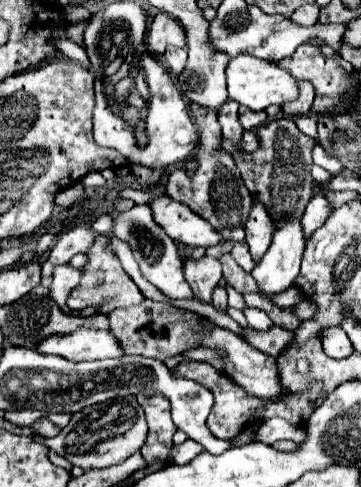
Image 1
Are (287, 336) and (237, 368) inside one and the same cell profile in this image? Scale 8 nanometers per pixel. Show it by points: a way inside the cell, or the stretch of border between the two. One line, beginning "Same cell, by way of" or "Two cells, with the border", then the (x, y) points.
Two cells, with the border (243, 337), (250, 345), (259, 349), (262, 353), (277, 358)

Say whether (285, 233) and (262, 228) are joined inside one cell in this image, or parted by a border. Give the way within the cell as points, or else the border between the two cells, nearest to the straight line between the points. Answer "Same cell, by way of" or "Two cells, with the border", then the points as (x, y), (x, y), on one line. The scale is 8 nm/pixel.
Two cells, with the border (255, 265), (257, 265), (262, 260), (263, 254), (266, 254), (266, 251), (270, 248), (271, 238), (273, 237), (276, 223)

